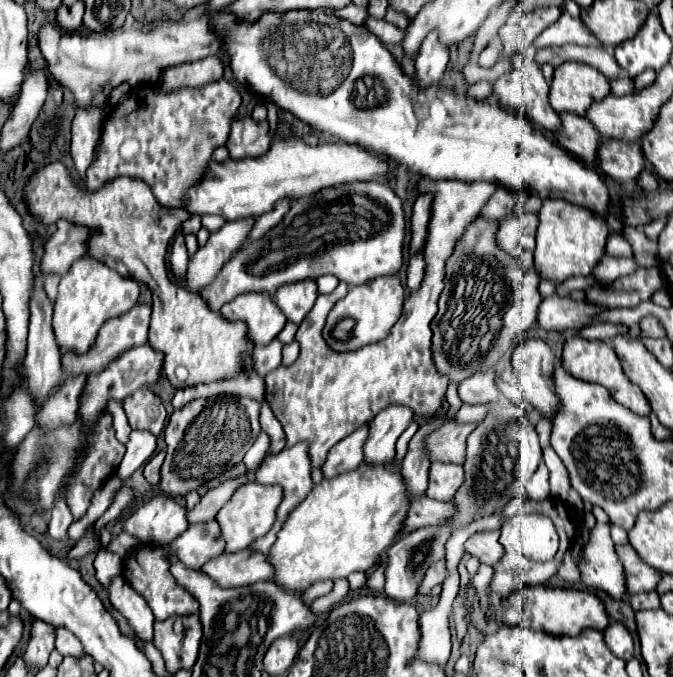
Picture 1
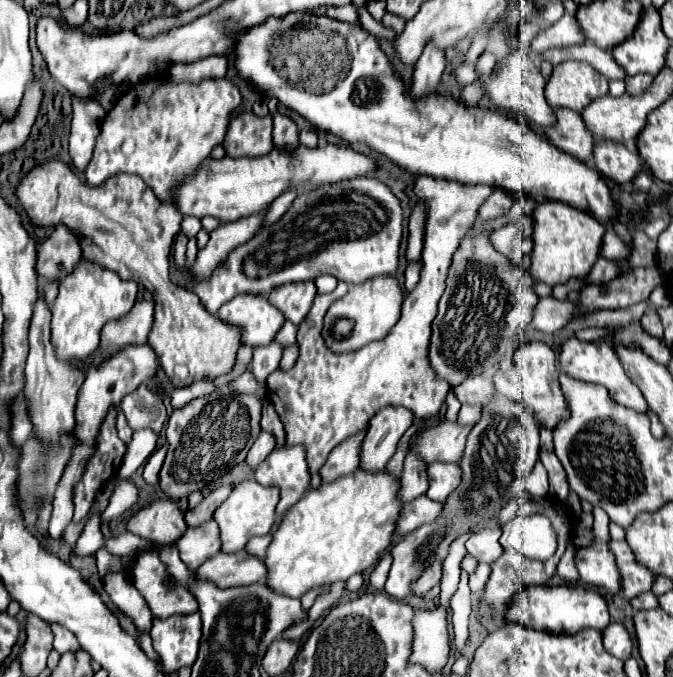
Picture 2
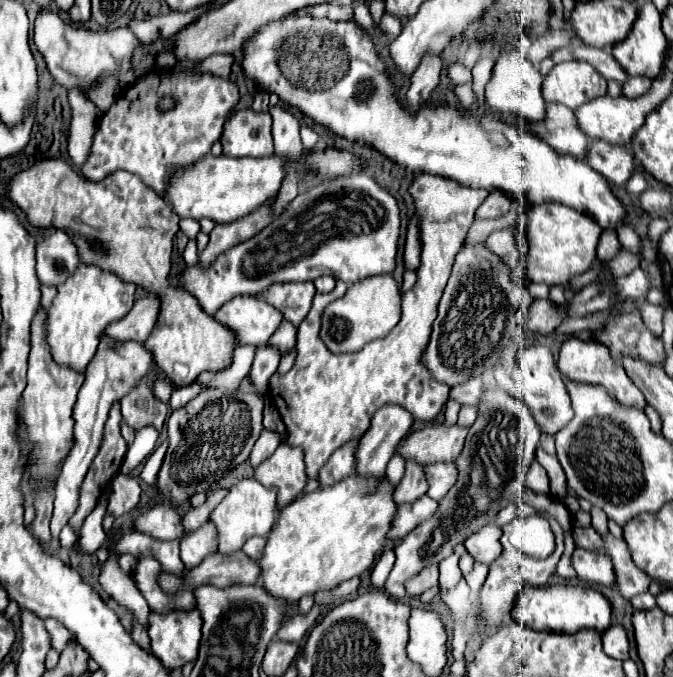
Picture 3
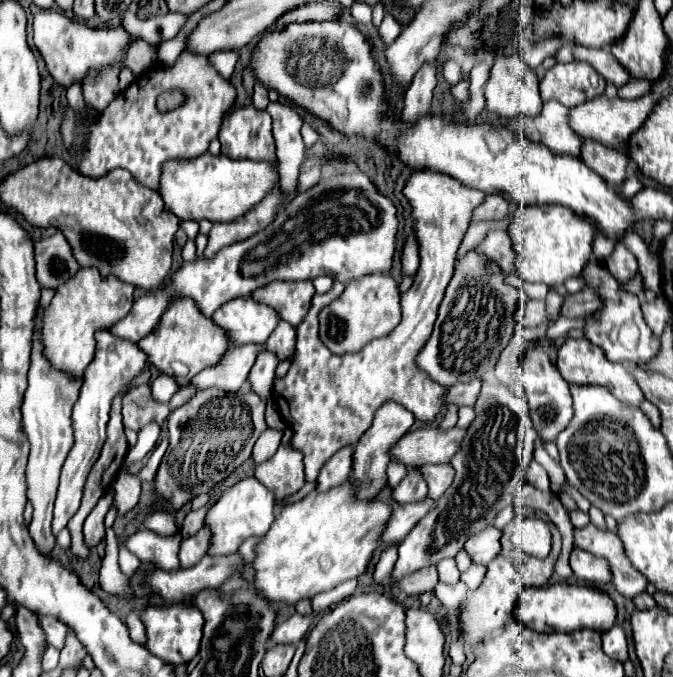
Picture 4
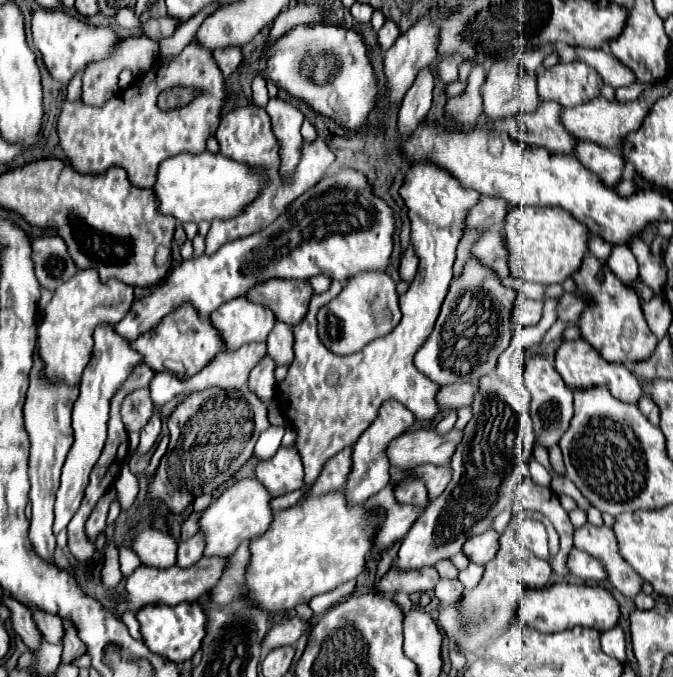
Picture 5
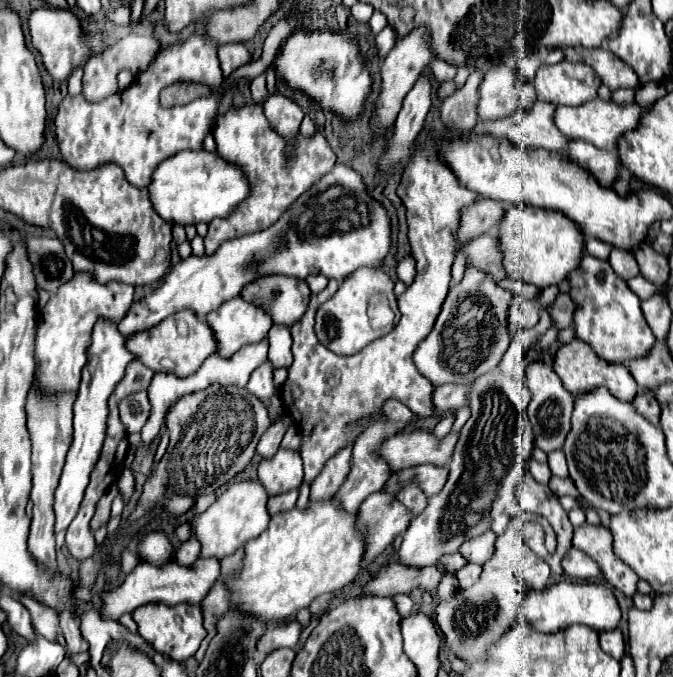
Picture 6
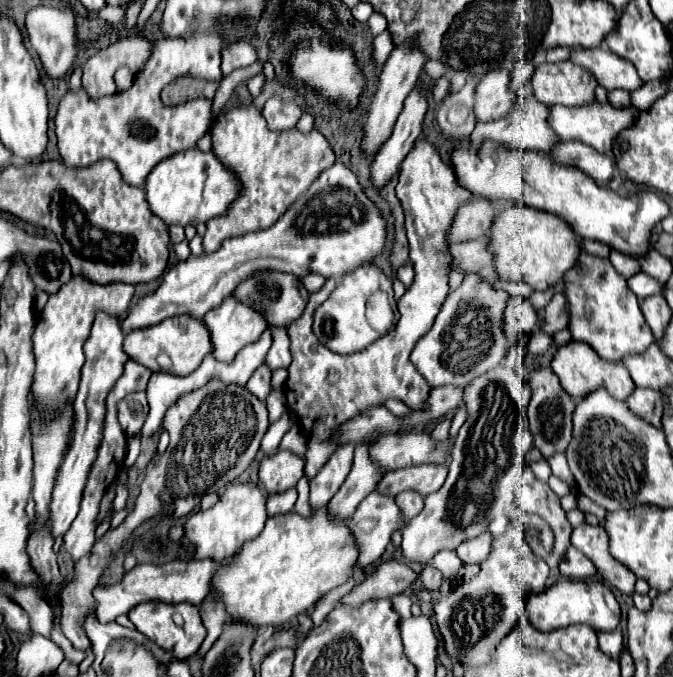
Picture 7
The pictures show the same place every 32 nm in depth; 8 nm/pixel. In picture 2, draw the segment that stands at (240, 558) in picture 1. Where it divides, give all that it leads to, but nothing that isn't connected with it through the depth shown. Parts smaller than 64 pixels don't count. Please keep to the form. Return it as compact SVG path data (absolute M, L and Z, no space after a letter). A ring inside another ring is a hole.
M244 550L234 554L218 552L216 556L210 556L200 568L196 568L194 576L198 580L210 580L218 588L230 588L262 582L266 568L260 558L254 558Z

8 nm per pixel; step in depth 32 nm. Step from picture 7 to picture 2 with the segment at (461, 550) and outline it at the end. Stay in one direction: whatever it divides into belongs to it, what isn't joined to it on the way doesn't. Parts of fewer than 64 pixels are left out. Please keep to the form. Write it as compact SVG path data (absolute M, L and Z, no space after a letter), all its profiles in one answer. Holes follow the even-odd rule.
M496 526L496 528L480 528L476 534L472 534L466 540L468 554L474 556L478 562L492 564L502 554L502 546L498 542L500 534L502 534L500 526Z

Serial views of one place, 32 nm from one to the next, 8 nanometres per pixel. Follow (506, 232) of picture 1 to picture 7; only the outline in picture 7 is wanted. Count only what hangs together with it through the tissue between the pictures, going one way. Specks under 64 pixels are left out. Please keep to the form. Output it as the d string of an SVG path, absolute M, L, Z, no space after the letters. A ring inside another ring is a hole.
M470 240L464 244L450 244L450 270L458 268L464 276L478 274L486 282L496 282L496 272L492 266L492 254L486 252L486 240Z

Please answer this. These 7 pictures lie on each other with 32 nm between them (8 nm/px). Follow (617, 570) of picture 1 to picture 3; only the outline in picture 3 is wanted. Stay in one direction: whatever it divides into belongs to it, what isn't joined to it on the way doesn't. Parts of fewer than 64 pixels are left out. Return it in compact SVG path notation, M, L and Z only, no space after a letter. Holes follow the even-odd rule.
M592 506L590 516L592 517L592 526L594 526L597 532L606 534L606 530L608 530L608 516L596 506ZM576 548L572 554L572 566L578 578L586 584L604 584L614 586L614 568L608 556L596 554L584 548Z

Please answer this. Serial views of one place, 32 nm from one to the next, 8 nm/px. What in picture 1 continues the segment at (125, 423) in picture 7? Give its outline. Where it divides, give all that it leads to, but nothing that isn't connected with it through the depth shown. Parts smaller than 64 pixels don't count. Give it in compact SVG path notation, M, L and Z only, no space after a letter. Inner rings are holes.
M146 386L130 394L122 402L122 406L132 430L150 430L156 436L162 432L166 422L166 408L162 400L154 392L150 392Z

